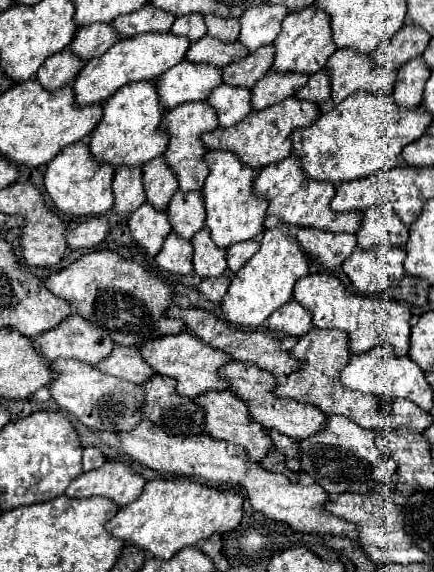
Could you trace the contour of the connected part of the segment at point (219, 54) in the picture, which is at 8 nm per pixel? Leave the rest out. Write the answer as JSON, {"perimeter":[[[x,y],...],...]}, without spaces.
{"perimeter":[[[203,37],[195,43],[191,43],[185,59],[191,63],[205,63],[205,65],[213,65],[217,69],[225,69],[229,63],[239,61],[247,55],[247,51],[243,51],[243,47],[239,47],[239,43],[219,43],[217,39],[211,37]]]}

